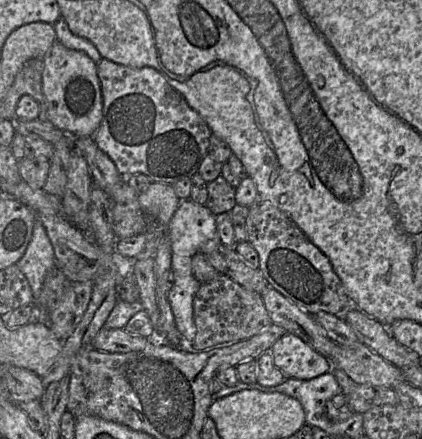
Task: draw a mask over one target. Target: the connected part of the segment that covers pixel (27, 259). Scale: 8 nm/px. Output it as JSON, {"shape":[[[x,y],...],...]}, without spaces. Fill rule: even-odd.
{"shape":[[[36,220],[31,240],[16,264],[27,278],[36,300],[48,272],[56,266],[53,246],[41,222]]]}

